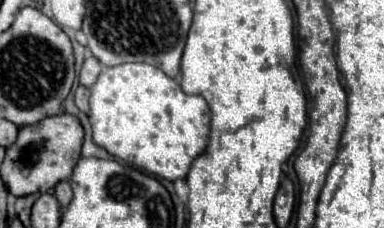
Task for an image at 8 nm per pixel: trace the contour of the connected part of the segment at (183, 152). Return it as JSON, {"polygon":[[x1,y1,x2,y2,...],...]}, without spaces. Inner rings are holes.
{"polygon":[[124,63,102,71,92,85,90,125,94,143,112,157,168,181,186,179,192,163,206,151,210,109,200,95,182,93,180,85,148,63]]}

